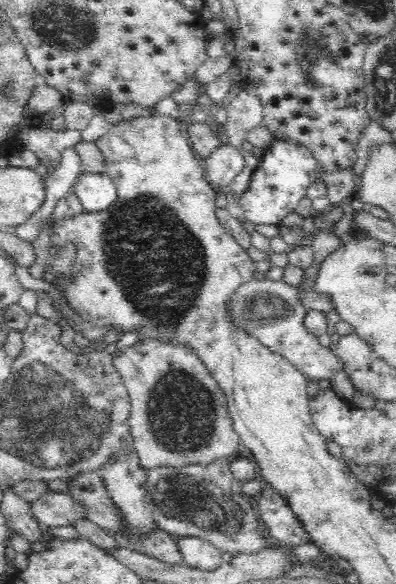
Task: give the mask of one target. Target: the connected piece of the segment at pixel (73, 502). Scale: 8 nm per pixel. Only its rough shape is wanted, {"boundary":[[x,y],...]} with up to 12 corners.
{"boundary":[[48,490],[31,502],[45,528],[73,526],[87,509],[69,492]]}

